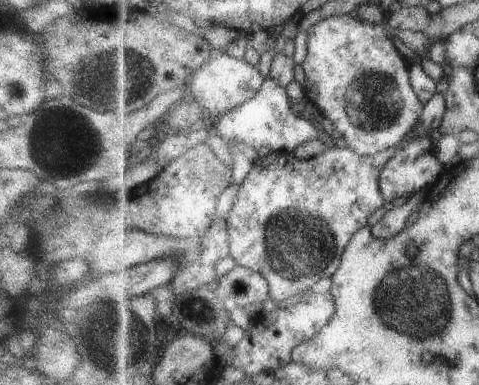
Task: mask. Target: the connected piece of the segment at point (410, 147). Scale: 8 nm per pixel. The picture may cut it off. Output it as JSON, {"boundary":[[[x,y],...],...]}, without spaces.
{"boundary":[[[425,134],[416,140],[408,139],[404,143],[400,143],[400,151],[393,158],[387,166],[384,167],[382,174],[382,192],[383,197],[390,207],[391,201],[402,197],[403,195],[410,195],[416,191],[428,191],[428,187],[432,187],[432,183],[442,175],[444,165],[438,161],[436,155],[432,155],[434,151],[428,151],[428,137]]]}

